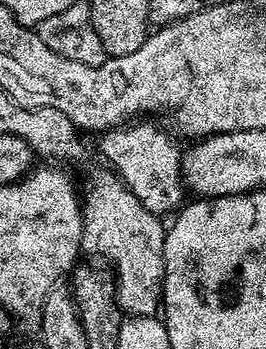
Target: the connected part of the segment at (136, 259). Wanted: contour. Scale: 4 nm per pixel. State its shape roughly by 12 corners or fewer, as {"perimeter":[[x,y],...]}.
{"perimeter":[[110,169],[81,183],[82,254],[128,316],[163,301],[165,223]]}

